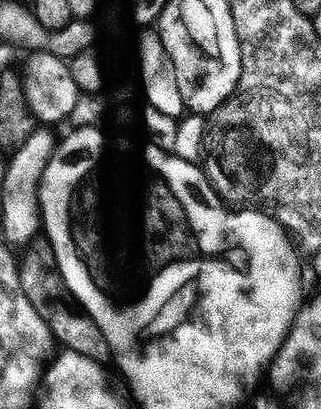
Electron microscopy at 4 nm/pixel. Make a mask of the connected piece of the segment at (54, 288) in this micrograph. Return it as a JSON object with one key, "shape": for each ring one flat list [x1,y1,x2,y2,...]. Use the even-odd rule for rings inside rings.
{"shape":[[34,236,29,239,22,250,25,251,22,252,21,258,19,254,17,262,17,275,21,281,21,287,27,300,31,300,35,312,39,312,39,316,47,324,49,331,53,333,54,339,64,349,79,352,79,356,87,356,102,364,108,363,111,355,107,336,103,336,95,320,91,320,91,316,77,305,59,272,53,245,49,243,49,239,44,236]]}

